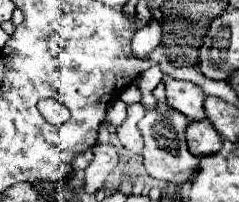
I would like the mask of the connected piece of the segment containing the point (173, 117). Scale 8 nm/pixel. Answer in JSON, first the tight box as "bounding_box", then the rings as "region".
{"bounding_box":[139,101,199,183],"region":[[[159,101],[155,109],[149,109],[145,117],[139,121],[139,131],[145,139],[145,151],[143,151],[143,163],[145,169],[149,171],[151,177],[163,179],[169,183],[185,183],[185,179],[191,179],[193,171],[197,169],[199,157],[195,157],[185,141],[185,127],[187,127],[187,117],[173,109],[169,101]]]}

